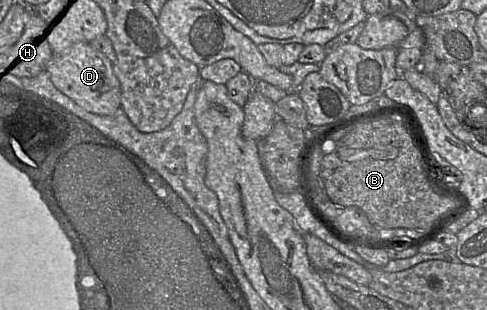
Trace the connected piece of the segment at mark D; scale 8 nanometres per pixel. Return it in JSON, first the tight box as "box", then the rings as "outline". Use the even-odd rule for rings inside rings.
{"box":[47,43,121,115],"outline":[[[78,43],[68,52],[58,54],[49,66],[47,73],[55,87],[74,100],[85,110],[99,115],[114,115],[121,109],[121,84],[114,73],[113,63],[90,43]]]}

